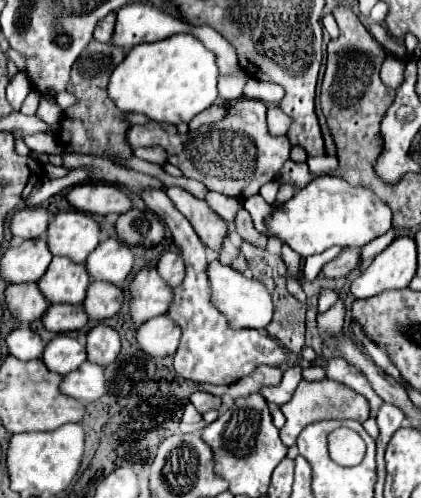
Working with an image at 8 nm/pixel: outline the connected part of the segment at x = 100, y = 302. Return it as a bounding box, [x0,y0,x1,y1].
[84,280,124,320]

